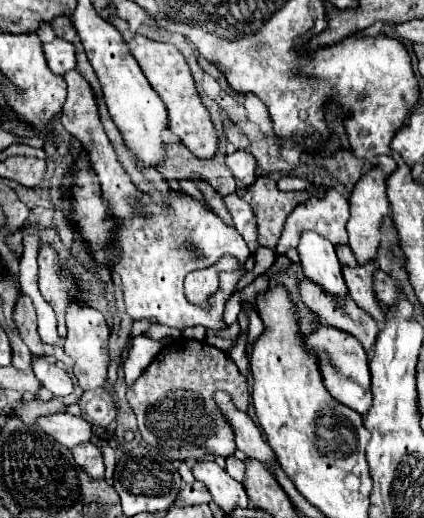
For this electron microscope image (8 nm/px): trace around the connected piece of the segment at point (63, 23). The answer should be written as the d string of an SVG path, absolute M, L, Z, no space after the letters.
M59 16L59 18L55 18L53 22L49 22L49 26L55 30L55 36L61 36L63 40L67 40L67 42L71 42L71 44L75 46L77 56L85 56L85 50L81 48L81 42L77 40L75 28L73 28L73 24L71 24L71 20L69 20L67 16Z

